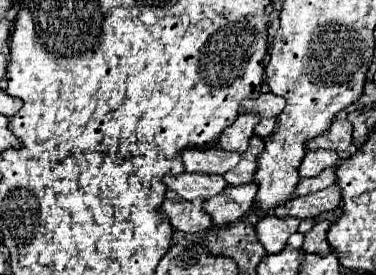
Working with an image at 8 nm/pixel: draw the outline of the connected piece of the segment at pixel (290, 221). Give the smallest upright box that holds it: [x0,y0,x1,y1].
[257,214,299,254]

